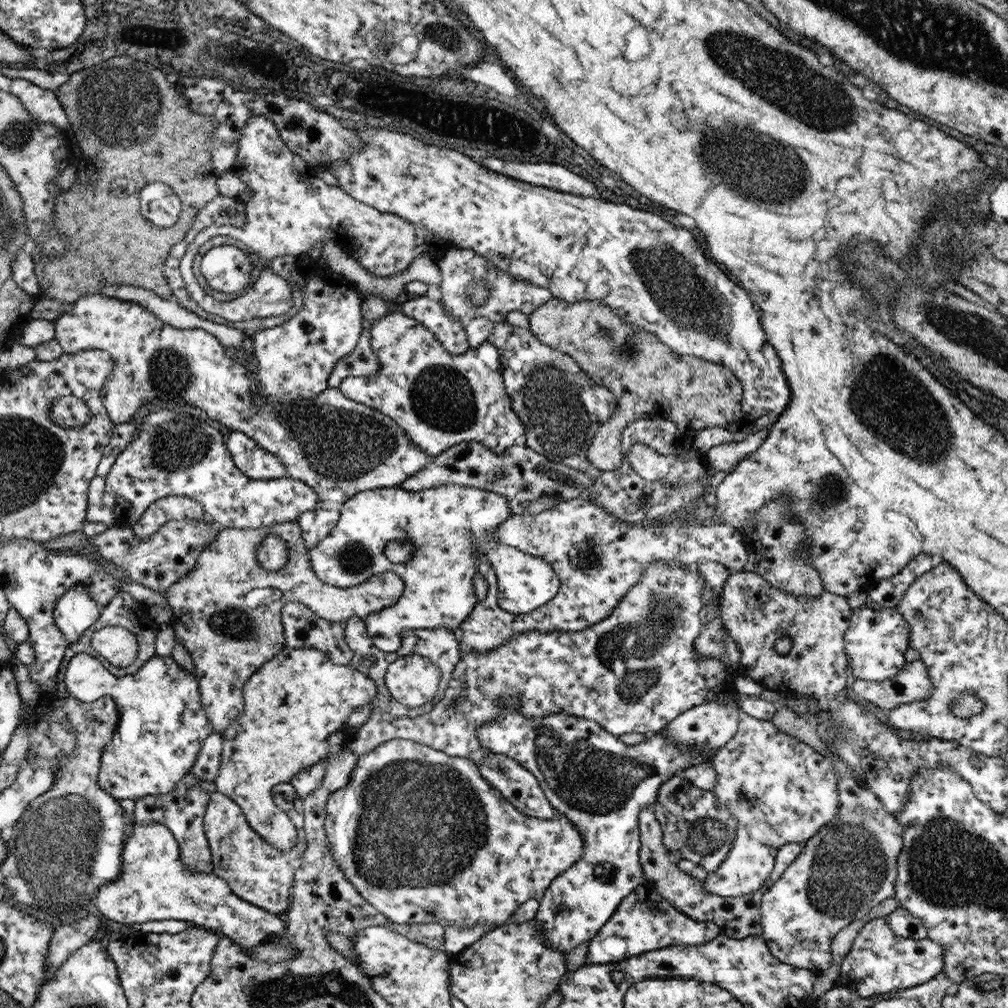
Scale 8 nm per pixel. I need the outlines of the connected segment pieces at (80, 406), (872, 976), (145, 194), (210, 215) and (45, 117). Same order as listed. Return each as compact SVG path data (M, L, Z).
M61 397L53 404L50 418L63 428L82 428L91 418L91 412L80 398Z
M876 918L862 927L842 960L839 984L845 984L856 995L868 998L925 984L943 972L943 968L944 947L940 943L930 938L914 940L896 936L885 918Z
M162 182L149 183L142 190L142 213L152 224L168 228L180 218L182 203L171 186Z
M218 194L204 207L204 212L200 212L200 220L196 220L196 228L192 228L192 232L188 231L188 236L182 238L188 240L188 244L192 244L194 236L212 224L242 228L246 224L246 204L236 198Z
M11 78L8 92L19 97L24 108L36 118L46 124L58 125L65 131L72 131L71 124L63 104L57 99L57 94L24 79Z

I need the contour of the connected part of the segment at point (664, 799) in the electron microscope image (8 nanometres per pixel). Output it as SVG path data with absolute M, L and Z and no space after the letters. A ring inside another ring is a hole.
M674 774L661 787L652 806L663 830L663 844L673 859L684 859L703 867L706 873L715 872L724 863L736 839L736 816L720 804L712 790L694 786L680 774Z

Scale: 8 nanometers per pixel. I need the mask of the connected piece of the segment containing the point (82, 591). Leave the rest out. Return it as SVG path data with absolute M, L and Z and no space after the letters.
M84 584L72 587L59 599L55 607L55 620L67 637L69 646L80 641L84 630L99 619L101 610L101 605Z

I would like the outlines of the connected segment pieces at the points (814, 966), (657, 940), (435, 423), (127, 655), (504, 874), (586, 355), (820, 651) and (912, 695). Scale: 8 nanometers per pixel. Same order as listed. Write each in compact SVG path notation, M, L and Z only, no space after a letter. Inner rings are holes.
M841 805L836 820L804 843L801 856L762 895L761 926L768 950L796 968L818 973L830 968L830 943L836 934L894 896L902 833L897 817L883 807L876 812L852 812Z
M648 880L620 903L608 923L588 941L587 963L608 964L660 948L700 946L722 932L713 921L696 921L673 908Z
M397 309L374 322L371 346L378 358L377 374L367 379L345 379L339 388L351 400L392 418L403 429L411 444L424 450L428 456L435 457L448 448L472 442L501 453L515 446L520 436L525 436L522 420L512 409L513 402L505 390L500 351L488 340L478 348L468 348L464 354L450 354L440 346L440 340L436 340L430 330Z
M110 626L96 632L92 648L105 658L105 662L120 668L134 663L139 650L137 637L122 626Z
M395 738L379 744L375 749L362 755L351 764L352 772L348 784L332 792L326 801L326 818L324 830L328 838L328 849L334 863L344 874L362 898L384 914L392 923L410 925L427 919L444 926L506 925L514 912L530 899L542 898L550 884L572 867L584 855L585 842L576 825L560 811L552 819L533 817L522 813L516 806L502 797L480 773L480 769L470 759L448 756L445 752L426 748L413 740Z
M553 297L534 309L528 322L530 332L542 344L571 356L591 380L605 386L615 397L615 410L598 428L588 449L588 458L597 469L613 471L623 464L621 435L637 418L660 417L692 433L742 417L743 387L730 369L672 352L658 336L621 320L604 302L569 303Z
M743 571L732 573L722 590L721 618L723 626L728 629L734 643L741 650L742 666L762 668L762 676L770 676L774 680L774 688L789 694L813 695L817 700L834 700L840 698L845 692L846 678L848 678L848 660L844 648L844 635L850 626L852 609L848 606L847 597L832 594L824 590L820 598L810 600L804 596L794 596L788 592L780 592L768 580L756 572ZM780 637L792 637L792 648L788 654L780 654L774 648Z
M921 660L906 661L904 667L888 680L856 679L852 688L863 704L872 702L888 711L898 705L913 704L918 699L929 700L932 696L932 680Z

